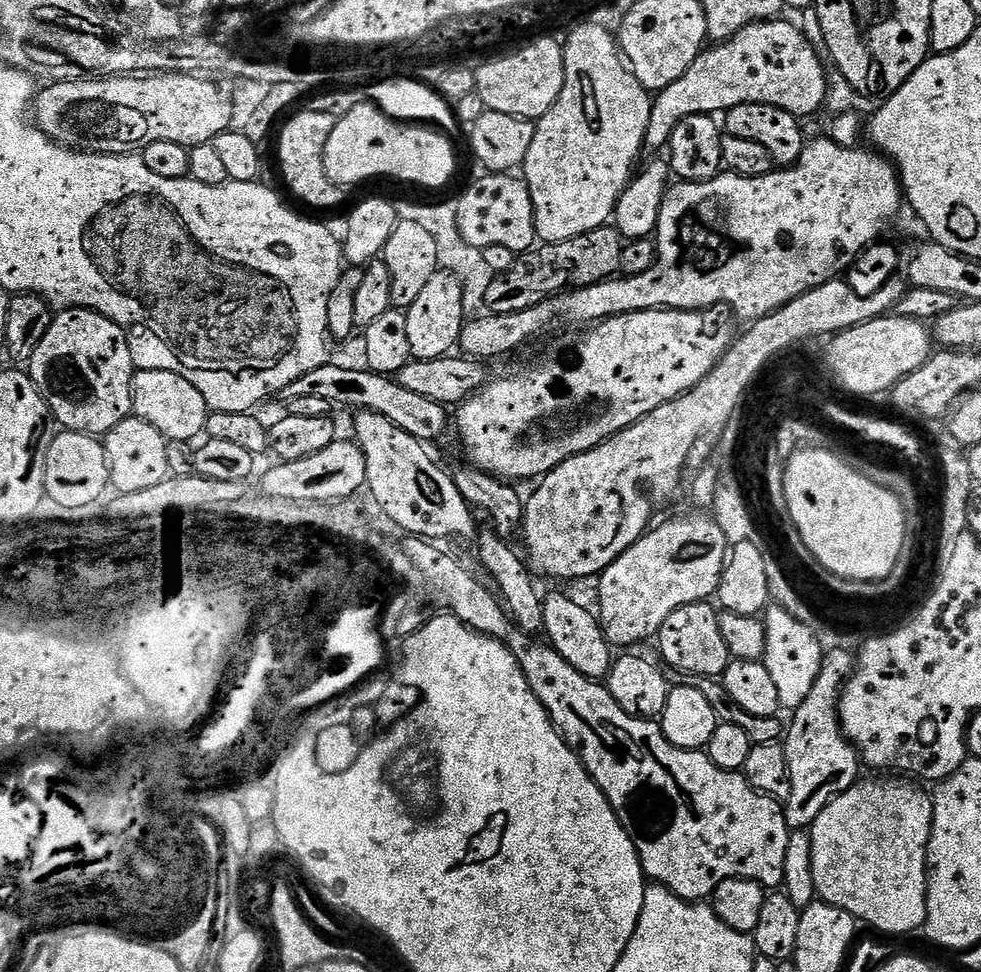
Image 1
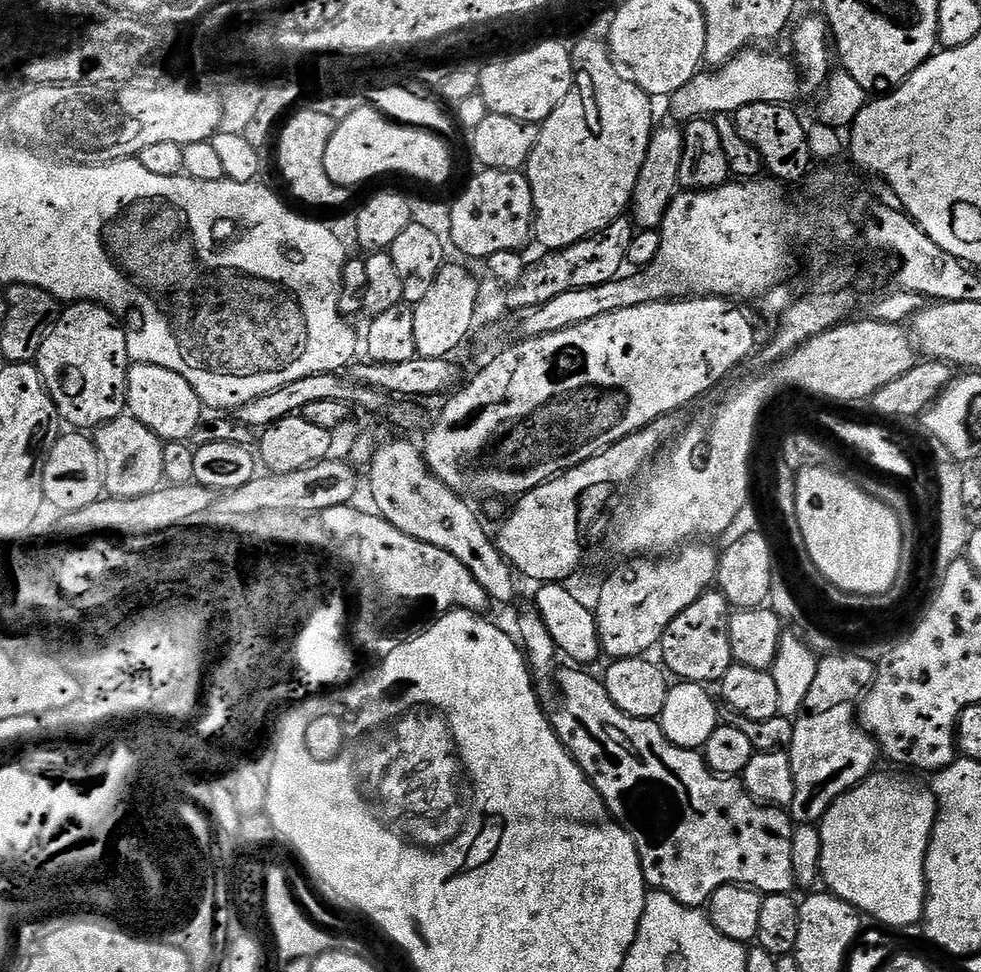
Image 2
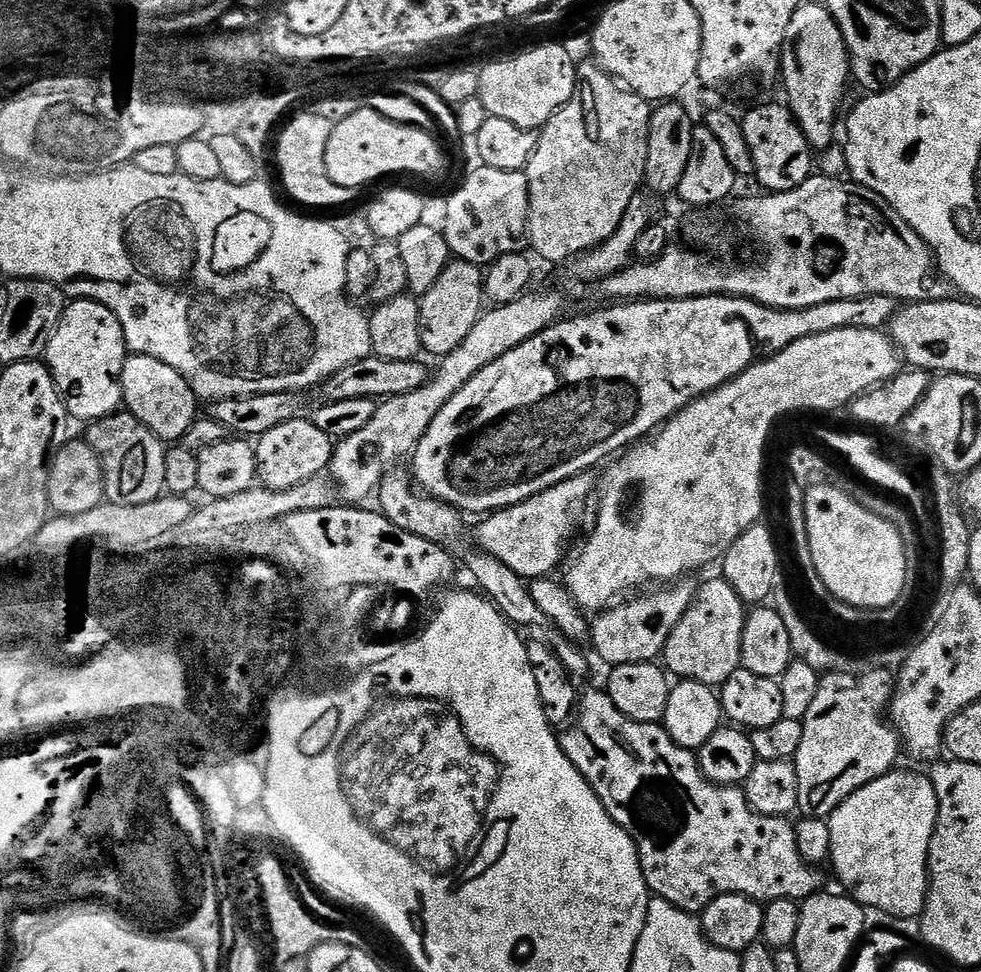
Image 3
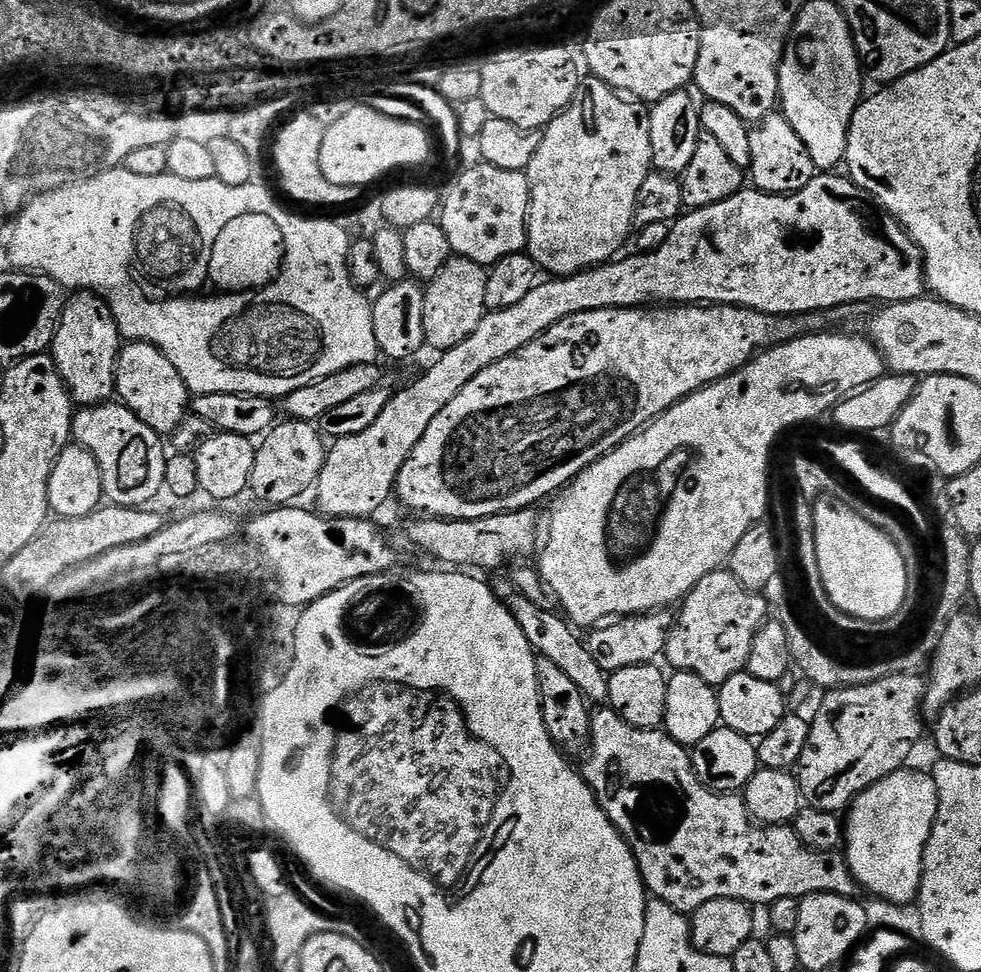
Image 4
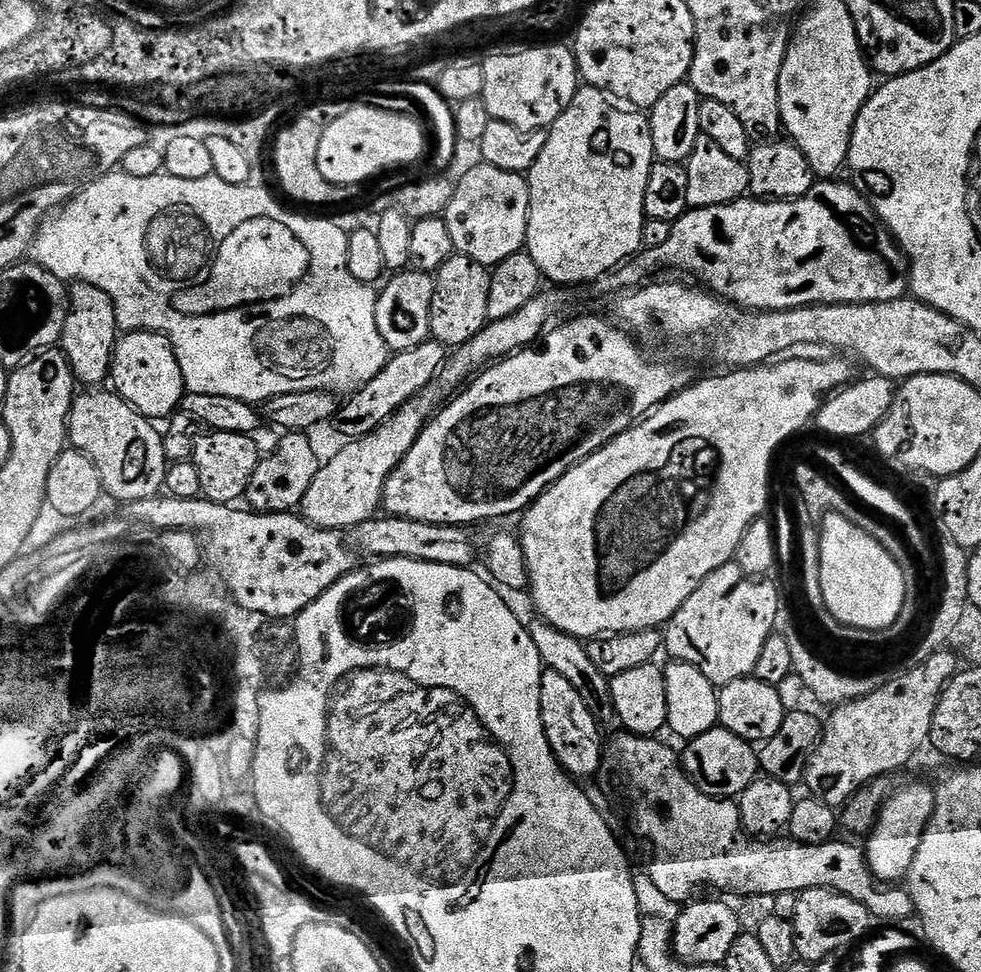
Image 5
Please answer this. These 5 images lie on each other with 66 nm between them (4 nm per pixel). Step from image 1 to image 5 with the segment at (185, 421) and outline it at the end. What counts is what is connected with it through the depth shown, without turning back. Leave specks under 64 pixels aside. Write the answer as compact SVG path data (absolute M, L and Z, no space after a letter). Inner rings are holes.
M129 332L117 339L110 384L116 395L153 422L171 417L186 395L182 366L178 366L172 343L158 332Z

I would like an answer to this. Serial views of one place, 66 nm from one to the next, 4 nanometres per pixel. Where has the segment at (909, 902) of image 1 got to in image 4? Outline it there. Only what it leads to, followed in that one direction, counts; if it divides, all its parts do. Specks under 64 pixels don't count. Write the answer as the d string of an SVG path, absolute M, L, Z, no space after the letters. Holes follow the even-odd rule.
M905 766L874 782L874 786L856 796L846 812L842 848L848 857L848 865L856 883L863 891L865 888L866 891L873 892L878 899L885 900L889 905L898 900L908 900L911 892L916 892L916 883L924 873L924 851L938 814L936 779L931 771L919 772L912 767Z

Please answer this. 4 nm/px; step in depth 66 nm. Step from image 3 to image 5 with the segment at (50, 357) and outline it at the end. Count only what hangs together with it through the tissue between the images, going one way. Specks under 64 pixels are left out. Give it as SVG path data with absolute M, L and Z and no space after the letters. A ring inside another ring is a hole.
M79 282L73 283L68 290L68 317L64 332L60 336L59 347L62 349L68 365L72 368L72 375L77 381L80 380L84 386L100 386L109 379L112 371L112 354L116 351L118 329L116 327L116 311L114 302L106 290L98 290L98 286L90 286Z

